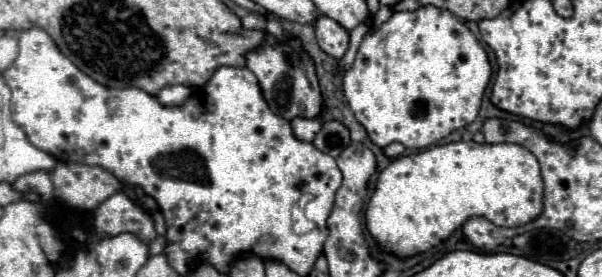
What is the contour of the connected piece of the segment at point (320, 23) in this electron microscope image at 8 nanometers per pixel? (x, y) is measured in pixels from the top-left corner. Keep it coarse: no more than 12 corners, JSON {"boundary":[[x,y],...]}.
{"boundary":[[329,16],[315,18],[315,34],[323,52],[341,58],[349,32]]}

